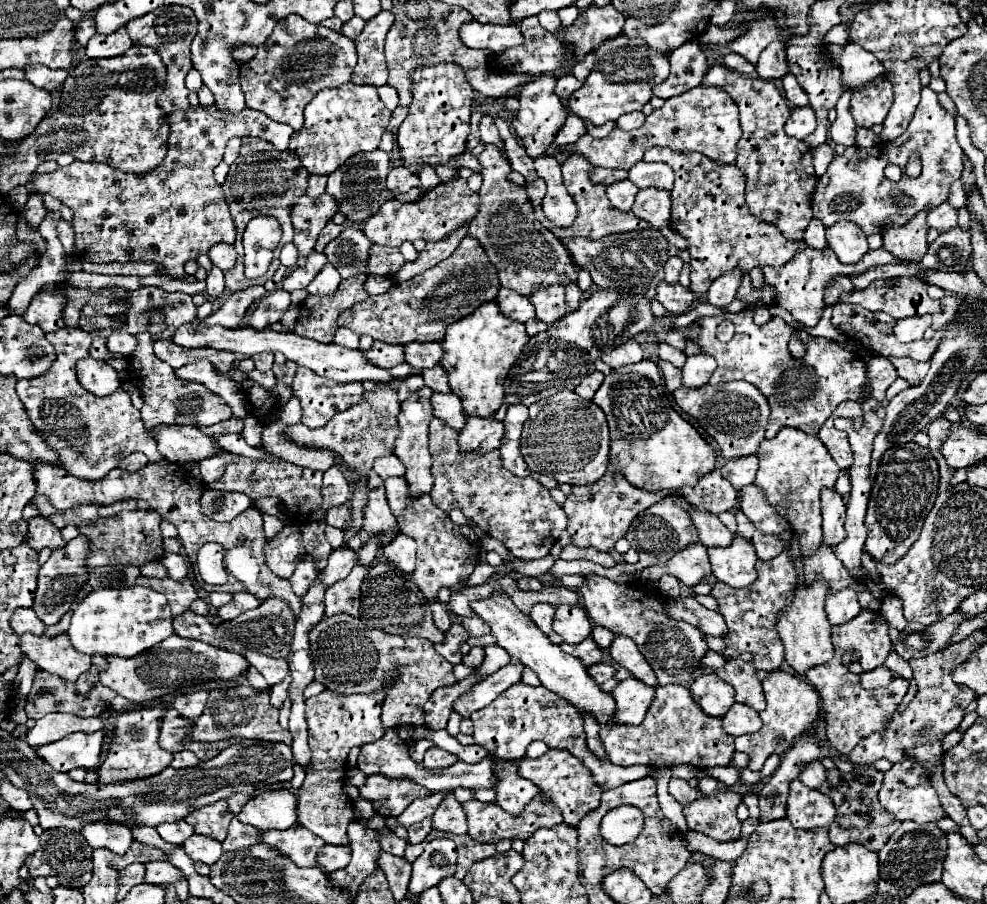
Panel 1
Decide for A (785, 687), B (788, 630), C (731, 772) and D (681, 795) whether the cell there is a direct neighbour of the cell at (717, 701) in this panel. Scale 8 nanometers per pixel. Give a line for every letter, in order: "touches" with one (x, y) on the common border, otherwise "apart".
A: apart
B: apart
C: apart
D: apart

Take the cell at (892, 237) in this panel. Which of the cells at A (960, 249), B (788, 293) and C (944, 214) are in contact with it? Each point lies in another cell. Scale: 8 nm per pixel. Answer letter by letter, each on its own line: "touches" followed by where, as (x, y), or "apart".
A: touches (924, 254)
B: touches (892, 254)
C: touches (926, 220)

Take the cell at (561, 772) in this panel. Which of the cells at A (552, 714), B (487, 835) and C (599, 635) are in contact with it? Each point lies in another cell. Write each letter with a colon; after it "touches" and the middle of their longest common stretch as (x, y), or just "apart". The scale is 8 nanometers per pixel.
A: touches (582, 765)
B: touches (554, 803)
C: apart

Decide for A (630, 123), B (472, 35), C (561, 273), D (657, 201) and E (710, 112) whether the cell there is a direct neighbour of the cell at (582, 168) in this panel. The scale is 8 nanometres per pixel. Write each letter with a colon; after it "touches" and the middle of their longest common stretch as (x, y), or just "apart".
A: apart
B: apart
C: touches (535, 216)
D: touches (641, 218)
E: touches (585, 160)

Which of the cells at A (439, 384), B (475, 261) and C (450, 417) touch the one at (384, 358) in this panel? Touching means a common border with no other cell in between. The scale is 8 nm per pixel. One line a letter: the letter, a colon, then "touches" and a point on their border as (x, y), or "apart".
A: apart
B: touches (388, 342)
C: apart

